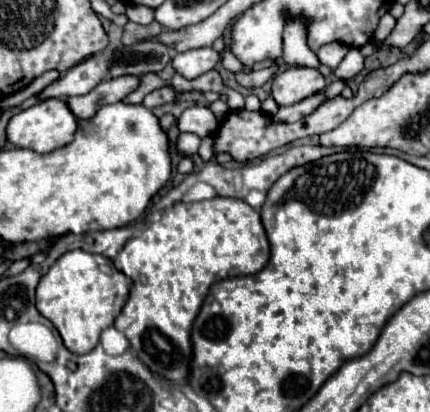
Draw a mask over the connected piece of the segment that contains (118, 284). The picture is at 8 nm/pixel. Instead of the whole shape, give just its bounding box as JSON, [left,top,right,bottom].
[37,250,129,354]

